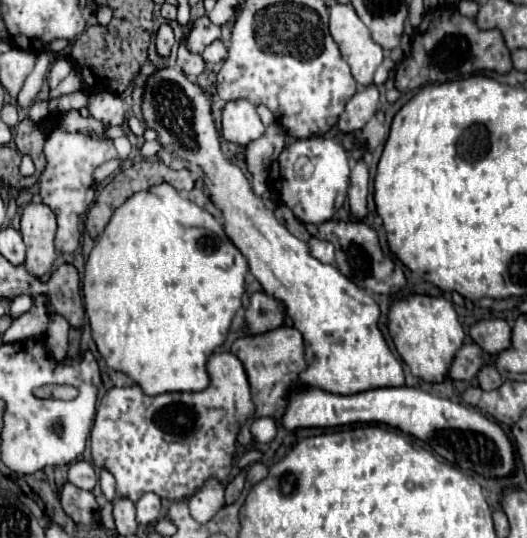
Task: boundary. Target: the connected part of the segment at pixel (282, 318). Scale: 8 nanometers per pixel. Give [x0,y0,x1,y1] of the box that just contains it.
[245,291,289,335]

